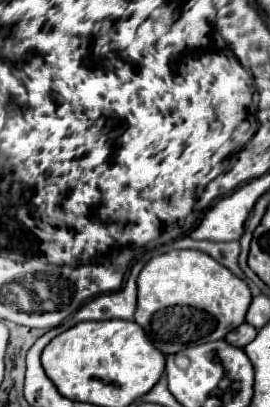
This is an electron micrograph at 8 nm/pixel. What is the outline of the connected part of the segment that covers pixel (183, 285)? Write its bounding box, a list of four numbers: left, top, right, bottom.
[135,250,251,354]

